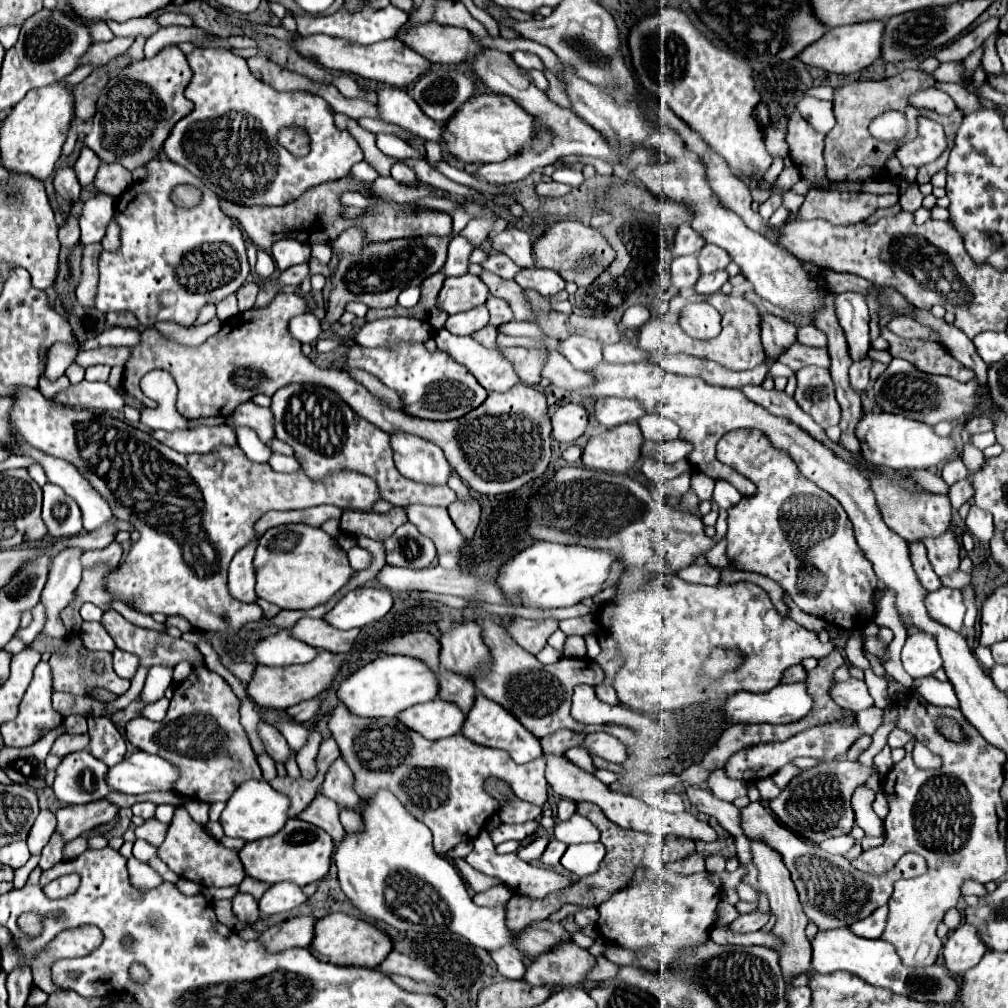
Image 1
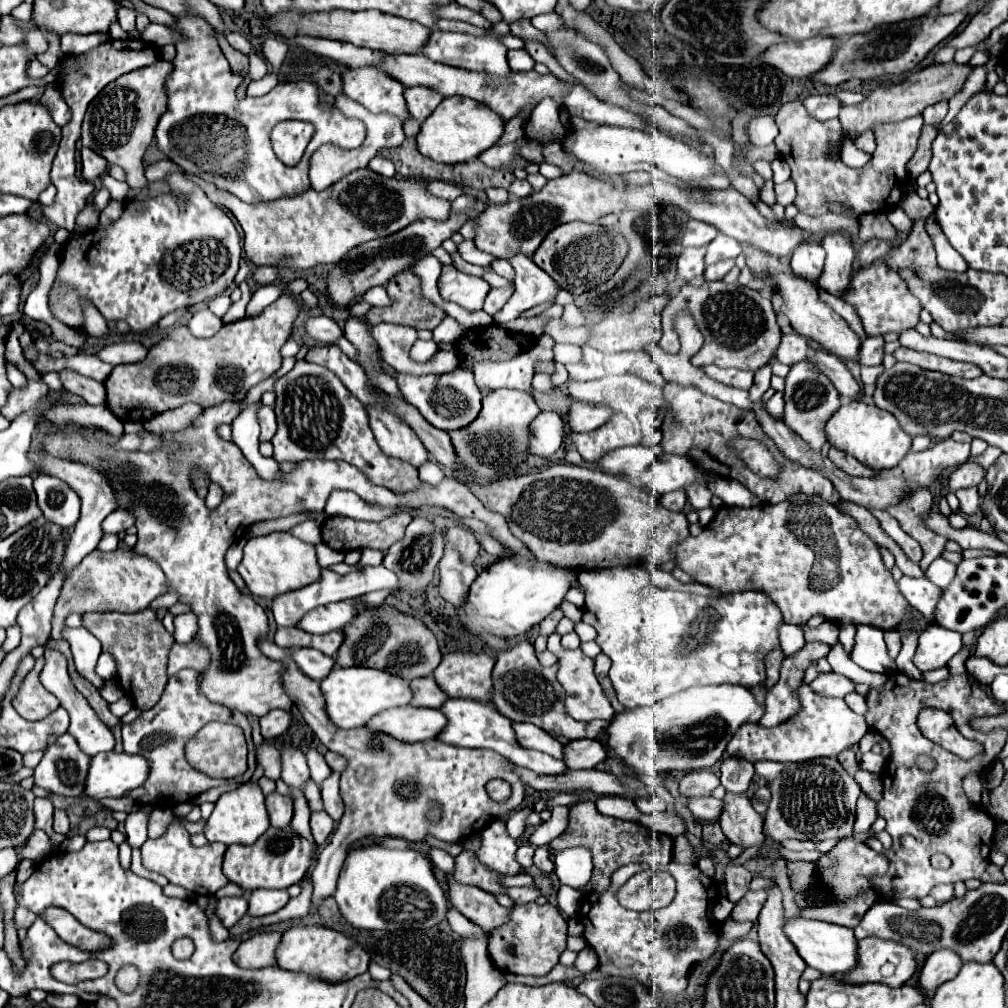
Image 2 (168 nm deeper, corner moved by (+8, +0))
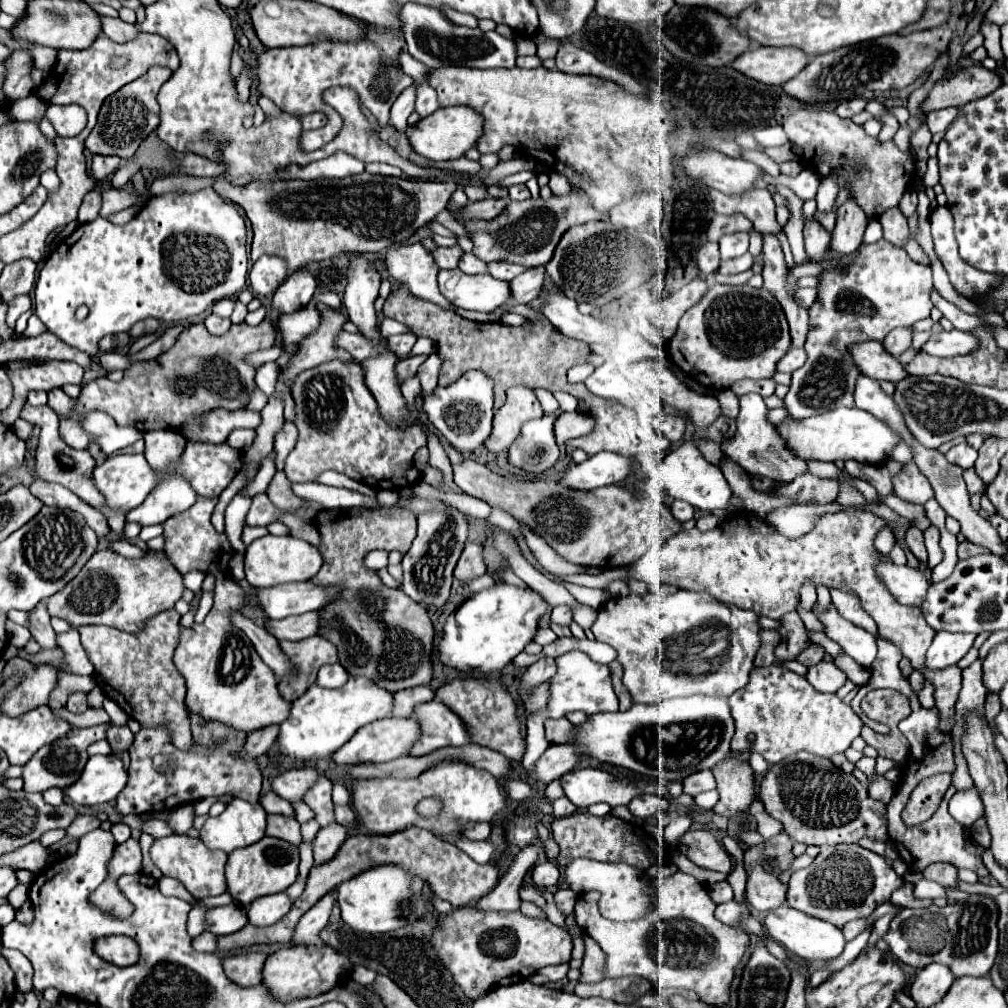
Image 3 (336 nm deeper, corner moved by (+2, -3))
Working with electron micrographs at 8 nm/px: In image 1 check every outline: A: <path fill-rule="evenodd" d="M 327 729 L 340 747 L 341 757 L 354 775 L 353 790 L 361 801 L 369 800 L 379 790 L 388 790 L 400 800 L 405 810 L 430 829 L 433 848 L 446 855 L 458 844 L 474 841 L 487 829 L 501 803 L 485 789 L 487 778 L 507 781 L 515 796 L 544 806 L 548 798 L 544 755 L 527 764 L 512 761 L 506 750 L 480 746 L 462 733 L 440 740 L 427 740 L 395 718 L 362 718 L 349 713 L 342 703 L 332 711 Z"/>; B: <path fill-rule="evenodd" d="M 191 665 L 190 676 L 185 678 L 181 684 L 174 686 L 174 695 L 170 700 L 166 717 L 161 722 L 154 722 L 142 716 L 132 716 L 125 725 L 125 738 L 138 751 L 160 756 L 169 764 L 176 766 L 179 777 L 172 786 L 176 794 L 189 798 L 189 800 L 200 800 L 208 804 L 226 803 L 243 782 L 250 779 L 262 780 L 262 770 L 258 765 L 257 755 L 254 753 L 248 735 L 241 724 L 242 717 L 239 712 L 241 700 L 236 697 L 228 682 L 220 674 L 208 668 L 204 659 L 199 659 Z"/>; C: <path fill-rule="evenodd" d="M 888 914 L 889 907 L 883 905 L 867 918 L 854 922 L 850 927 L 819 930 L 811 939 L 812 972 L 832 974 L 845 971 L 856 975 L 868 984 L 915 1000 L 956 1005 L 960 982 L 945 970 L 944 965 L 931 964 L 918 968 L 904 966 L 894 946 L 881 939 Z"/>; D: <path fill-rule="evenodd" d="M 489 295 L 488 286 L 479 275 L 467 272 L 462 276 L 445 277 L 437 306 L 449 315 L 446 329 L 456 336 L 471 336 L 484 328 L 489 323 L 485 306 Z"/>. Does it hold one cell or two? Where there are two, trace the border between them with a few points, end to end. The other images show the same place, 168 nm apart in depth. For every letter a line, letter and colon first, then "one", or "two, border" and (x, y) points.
A: one
B: one
C: two, border (849, 929), (862, 937), (880, 939)
D: two, border (484, 305), (477, 305), (466, 311), (449, 315)

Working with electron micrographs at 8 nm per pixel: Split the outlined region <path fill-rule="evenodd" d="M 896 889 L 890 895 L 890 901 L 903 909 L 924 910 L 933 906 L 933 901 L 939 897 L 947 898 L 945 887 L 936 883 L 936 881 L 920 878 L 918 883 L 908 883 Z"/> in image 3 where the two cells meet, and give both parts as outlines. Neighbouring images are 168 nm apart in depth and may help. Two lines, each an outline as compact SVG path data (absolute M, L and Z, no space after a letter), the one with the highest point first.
M920 878L920 881L915 884L914 897L916 899L932 899L935 900L939 897L947 898L945 887L936 883L936 881Z
M904 882L905 884L900 888L896 889L892 895L890 895L890 901L894 903L894 905L897 905L899 907L903 907L903 909L920 909L924 910L931 906L933 906L932 899L916 899L914 897L914 887L915 884Z

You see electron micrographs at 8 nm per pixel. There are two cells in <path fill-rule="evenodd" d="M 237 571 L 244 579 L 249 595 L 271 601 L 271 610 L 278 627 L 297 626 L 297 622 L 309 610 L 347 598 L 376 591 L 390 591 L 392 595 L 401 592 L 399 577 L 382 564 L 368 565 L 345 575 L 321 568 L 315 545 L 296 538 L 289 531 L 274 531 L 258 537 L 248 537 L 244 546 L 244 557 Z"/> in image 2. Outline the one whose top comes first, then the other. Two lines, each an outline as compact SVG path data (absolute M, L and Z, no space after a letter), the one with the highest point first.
M274 531L258 537L248 537L244 546L244 557L237 571L244 579L249 595L270 601L287 592L312 585L323 576L315 545L296 538L289 531Z
M382 564L368 565L361 570L345 575L333 572L332 569L323 569L321 580L313 582L312 585L304 586L300 590L294 590L293 592L287 592L286 594L277 596L276 599L271 601L271 610L273 611L274 620L276 620L278 627L294 627L297 626L297 622L300 622L309 610L376 591L390 591L392 595L401 592L399 577Z

